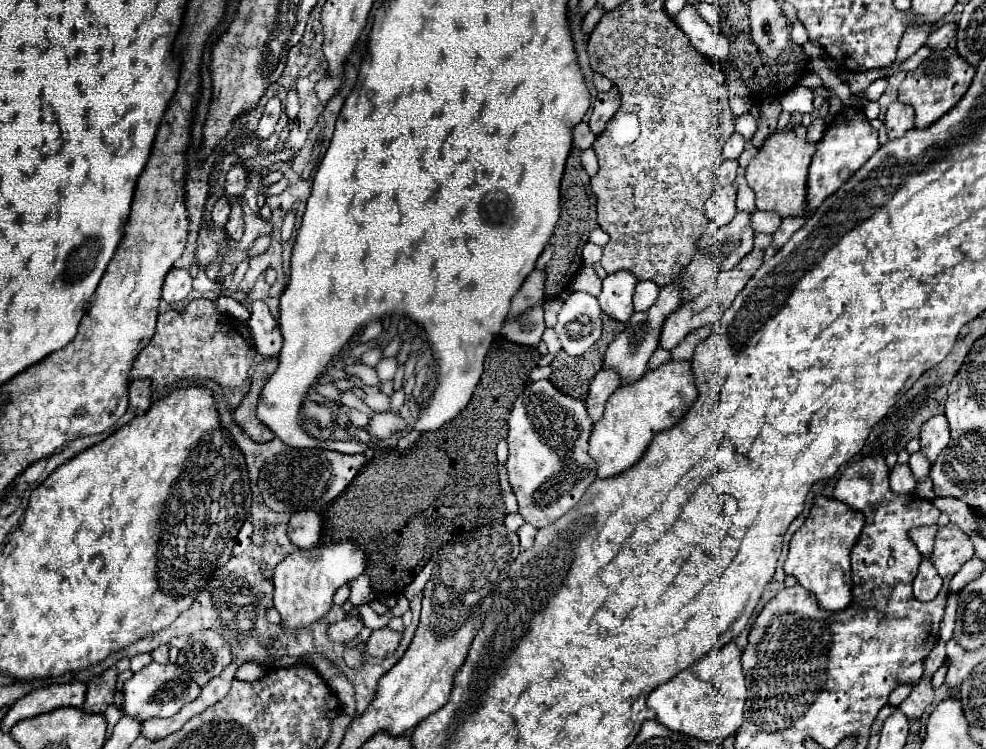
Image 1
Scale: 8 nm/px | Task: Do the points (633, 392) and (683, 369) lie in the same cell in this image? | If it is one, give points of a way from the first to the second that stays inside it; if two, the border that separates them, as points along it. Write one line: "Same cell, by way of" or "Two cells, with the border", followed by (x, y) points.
Same cell, by way of (661, 383), (668, 368)

